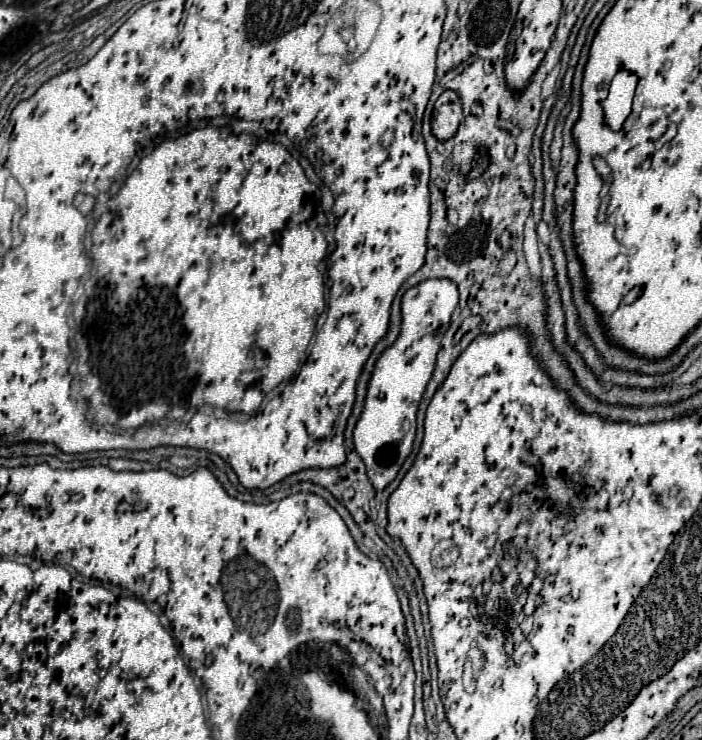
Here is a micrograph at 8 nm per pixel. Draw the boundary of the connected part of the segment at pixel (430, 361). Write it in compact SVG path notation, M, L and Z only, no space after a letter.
M429 278L403 294L401 334L375 364L367 388L365 408L353 432L355 450L363 458L369 482L377 492L381 492L389 482L395 480L403 462L411 454L413 438L416 435L419 400L427 388L427 382L431 380L441 336L449 328L451 314L457 302L457 286L447 278Z

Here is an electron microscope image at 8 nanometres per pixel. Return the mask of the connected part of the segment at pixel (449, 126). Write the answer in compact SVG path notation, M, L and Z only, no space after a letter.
M445 90L435 106L433 112L433 120L431 120L431 128L433 134L439 140L449 140L455 136L457 126L463 118L463 110L461 110L461 100L453 90Z

